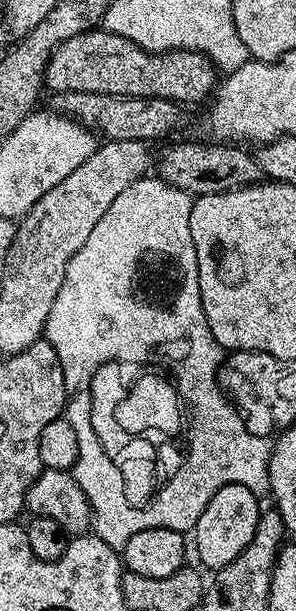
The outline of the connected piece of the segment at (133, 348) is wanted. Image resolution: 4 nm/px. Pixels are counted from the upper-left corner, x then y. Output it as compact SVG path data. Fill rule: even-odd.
M144 177L137 180L133 185L129 185L129 189L125 189L125 193L121 193L121 197L117 197L117 201L113 201L113 205L109 205L109 209L105 213L105 217L101 217L101 221L97 221L97 226L93 229L93 233L89 233L89 241L85 241L85 245L81 245L81 249L77 249L77 253L69 261L69 265L65 269L65 277L61 281L61 287L57 293L57 297L53 301L53 307L49 309L47 323L45 326L46 342L51 343L53 349L57 353L57 357L61 361L61 369L65 377L65 385L67 386L68 400L81 401L85 395L84 388L87 387L88 378L91 376L91 369L95 367L103 359L113 359L115 357L115 365L125 365L127 361L133 361L135 367L135 359L137 359L137 371L142 373L144 377L153 377L153 365L157 365L160 373L169 370L170 378L177 381L177 385L183 390L186 404L189 405L189 422L191 425L191 452L186 458L187 466L183 471L173 476L170 486L163 492L163 496L157 497L155 503L147 503L145 507L149 507L149 515L147 517L139 517L125 507L123 503L123 483L121 477L117 473L115 467L111 467L111 463L107 461L107 457L103 457L97 439L92 439L93 431L85 431L86 437L80 437L77 441L77 449L79 450L79 459L75 462L73 474L78 479L81 489L85 493L85 497L91 506L91 517L93 520L93 533L97 537L101 537L101 541L105 541L105 545L116 549L122 549L129 541L129 537L133 537L133 533L141 533L141 529L157 529L155 519L159 519L159 500L167 499L167 515L171 515L171 529L184 533L194 532L197 521L201 517L201 513L205 513L205 505L209 505L209 501L213 497L213 493L217 493L217 489L221 489L225 485L245 485L245 489L249 489L249 493L260 497L266 496L271 489L269 481L269 461L271 460L272 444L268 442L262 435L254 435L253 433L244 434L246 428L243 419L239 416L235 409L235 404L227 398L226 391L223 390L218 378L220 370L223 366L225 358L224 348L211 336L209 325L205 321L203 306L199 304L201 301L201 293L199 289L199 274L197 273L197 249L193 249L193 237L189 233L189 213L191 212L192 196L185 194L181 189L170 187L168 183L164 183L158 177Z

